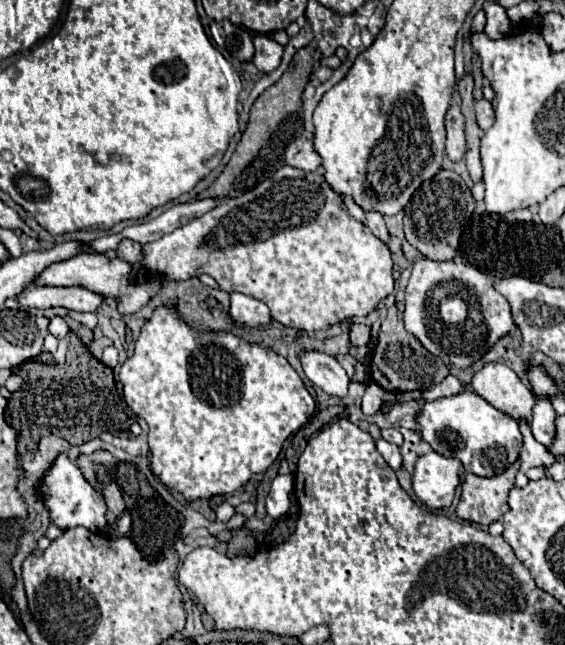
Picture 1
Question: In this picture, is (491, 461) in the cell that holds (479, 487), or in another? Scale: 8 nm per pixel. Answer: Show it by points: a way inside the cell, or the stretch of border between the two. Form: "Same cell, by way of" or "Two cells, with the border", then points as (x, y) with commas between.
Two cells, with the border (464, 473), (491, 478), (505, 472), (519, 459)

